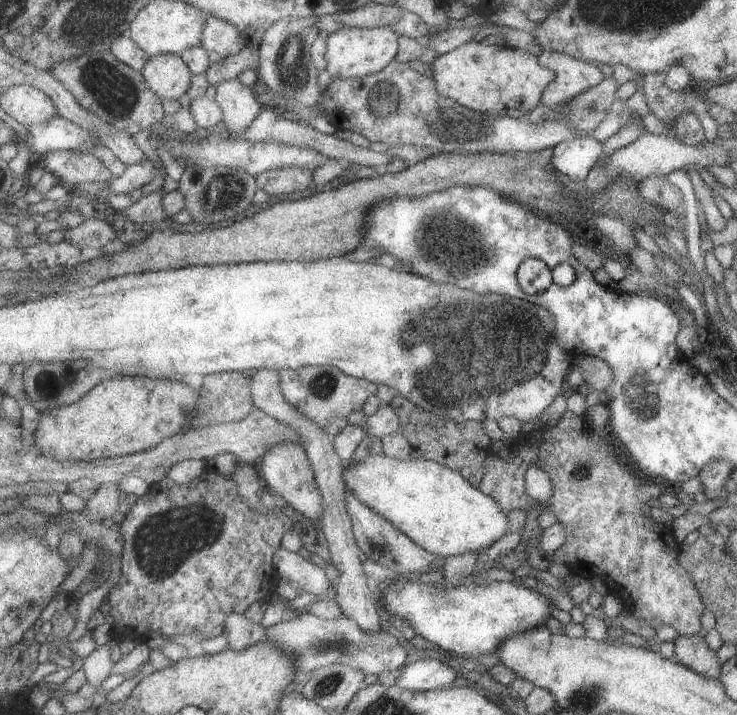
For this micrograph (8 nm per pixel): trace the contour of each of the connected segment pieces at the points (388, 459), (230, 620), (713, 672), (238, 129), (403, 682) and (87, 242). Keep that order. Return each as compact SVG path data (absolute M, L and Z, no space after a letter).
M383 452L380 455L367 455L360 461L351 460L345 463L342 477L347 491L355 493L363 504L369 505L369 508L391 521L418 545L438 557L447 558L464 552L479 551L508 533L509 522L505 516L507 513L500 504L485 494L479 486L475 488L459 471L437 461L419 458L403 460Z
M232 612L227 618L225 630L228 634L229 649L242 651L263 641L268 628L262 623L252 622L238 612Z
M677 635L673 642L673 662L708 679L720 677L720 664L717 654L699 635Z
M238 79L222 82L216 87L216 101L224 110L224 122L234 135L245 132L262 113L255 87L243 86Z
M413 658L393 685L417 692L436 691L453 687L453 682L459 677L456 667L447 662Z
M85 219L80 225L66 230L63 241L80 249L89 246L100 252L107 242L115 238L117 238L117 232L113 230L113 225L107 222L107 219Z

